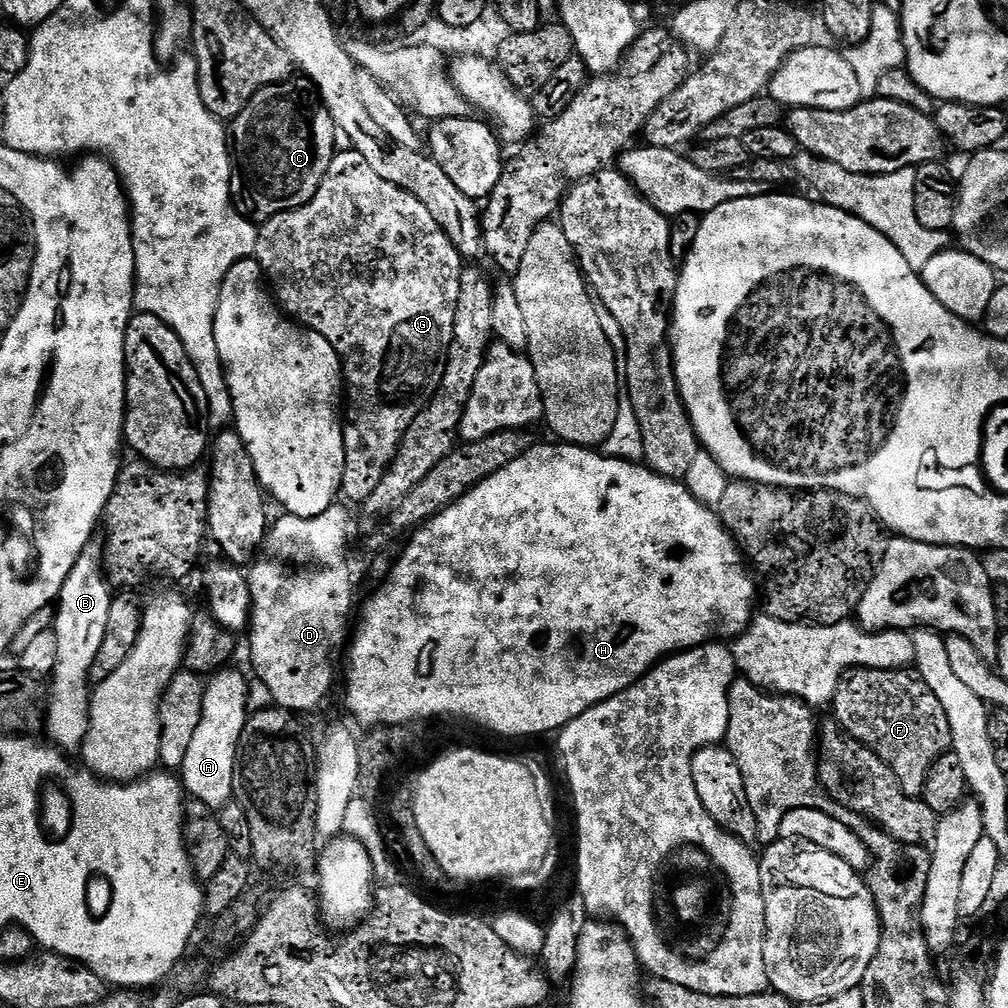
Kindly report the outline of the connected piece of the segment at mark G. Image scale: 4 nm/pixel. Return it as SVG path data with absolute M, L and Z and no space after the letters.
M351 150L337 152L332 157L330 170L326 170L314 198L310 202L306 202L301 208L278 214L259 225L256 233L254 259L260 264L260 269L264 271L267 287L284 315L295 323L305 328L312 328L318 334L322 334L322 338L326 338L326 342L330 342L330 346L334 346L334 350L338 354L342 380L347 385L344 473L340 483L340 492L345 501L353 500L356 506L363 505L364 501L370 498L370 494L374 494L374 486L378 486L378 482L382 482L389 462L396 457L396 451L402 442L402 434L406 434L410 422L414 422L418 413L428 405L430 398L438 390L438 382L442 382L442 370L446 370L448 361L448 344L452 341L454 334L454 310L458 306L460 279L462 270L466 267L465 261L454 246L454 242L450 242L450 238L446 238L442 226L438 226L438 222L434 222L430 210L426 210L426 206L422 206L422 202L418 202L418 198L414 198L414 194L406 194L406 190L394 186L394 182L386 182L386 178L380 177L366 163L366 158L362 158L362 154Z

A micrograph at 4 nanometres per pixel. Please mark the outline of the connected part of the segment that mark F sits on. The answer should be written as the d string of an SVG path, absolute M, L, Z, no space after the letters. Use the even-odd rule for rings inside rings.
M850 668L838 682L838 690L836 691L836 699L834 701L834 719L849 736L853 736L858 742L862 742L870 750L874 750L874 754L878 754L878 758L882 758L882 762L886 762L888 769L894 774L894 778L898 778L898 782L902 786L902 790L907 796L917 798L923 797L924 787L926 786L926 778L930 774L930 770L934 766L934 762L938 762L938 758L942 758L942 754L946 754L952 747L952 739L950 738L950 722L946 722L946 714L942 711L942 706L938 702L938 698L934 698L934 694L930 690L930 686L926 686L926 682L921 678L920 673L907 668L891 668L890 670L878 670L877 668Z

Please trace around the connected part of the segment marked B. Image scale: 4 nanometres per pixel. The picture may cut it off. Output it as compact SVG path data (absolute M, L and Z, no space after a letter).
M89 546L74 562L74 568L62 586L56 609L54 631L58 638L58 660L50 677L50 699L46 721L47 739L65 753L72 754L84 742L88 729L88 701L90 699L90 673L102 638L106 638L106 618L114 599L102 567L99 547Z

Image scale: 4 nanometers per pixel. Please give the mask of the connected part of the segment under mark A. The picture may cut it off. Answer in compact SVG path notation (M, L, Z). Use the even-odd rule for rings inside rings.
M232 667L219 669L204 685L202 718L198 722L198 730L194 730L194 738L190 738L190 748L186 750L182 769L182 787L185 793L213 810L220 810L228 799L233 799L236 747L250 715L248 680L238 669Z

